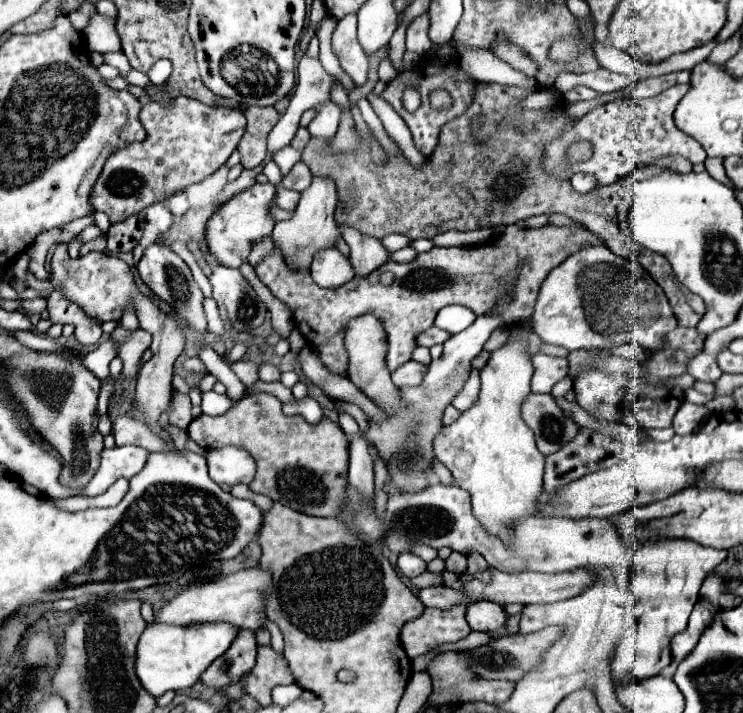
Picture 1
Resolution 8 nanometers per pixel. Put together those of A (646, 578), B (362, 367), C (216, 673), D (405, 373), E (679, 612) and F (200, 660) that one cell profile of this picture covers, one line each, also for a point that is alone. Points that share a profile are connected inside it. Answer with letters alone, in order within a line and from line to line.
A E
B
C
D
F

